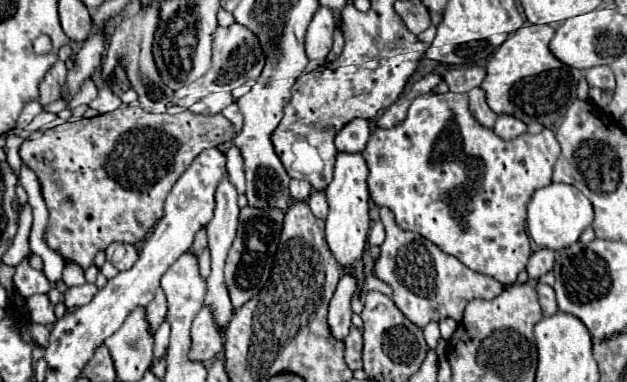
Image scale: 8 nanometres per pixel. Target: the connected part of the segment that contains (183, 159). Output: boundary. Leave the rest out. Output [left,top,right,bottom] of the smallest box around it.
[19,105,235,269]

